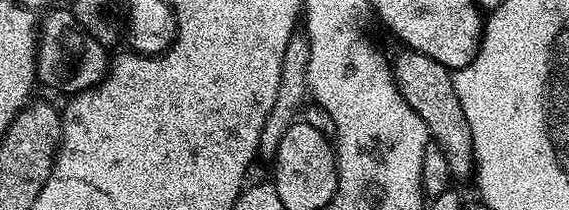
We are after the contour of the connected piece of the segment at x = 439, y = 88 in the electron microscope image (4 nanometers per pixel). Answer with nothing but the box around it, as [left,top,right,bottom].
[392,49,475,179]

